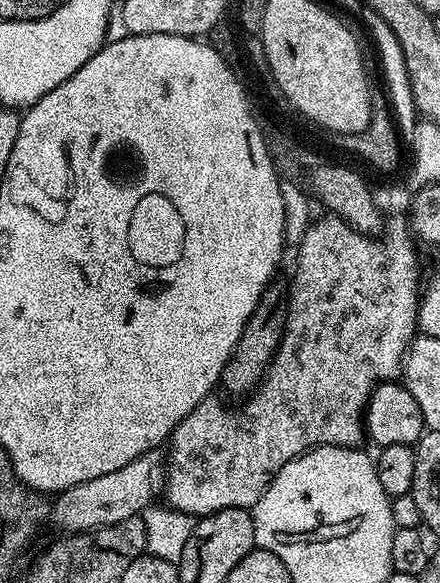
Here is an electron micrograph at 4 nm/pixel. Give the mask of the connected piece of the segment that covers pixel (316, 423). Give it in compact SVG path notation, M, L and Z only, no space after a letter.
M324 215L320 217L304 233L300 241L300 250L296 253L296 278L292 281L292 294L289 292L286 297L286 316L284 319L284 334L280 340L280 346L271 367L264 375L258 388L243 402L244 410L241 413L231 413L216 395L210 395L178 427L166 445L166 476L162 481L163 499L169 506L191 515L207 515L217 513L223 509L248 509L262 499L262 495L268 489L268 484L273 481L278 471L286 467L301 453L308 452L318 445L337 445L347 449L355 449L363 446L366 441L366 430L364 427L364 410L368 408L368 401L372 397L378 383L388 383L399 378L402 373L402 366L405 356L418 333L416 320L420 310L420 298L422 296L422 277L420 281L420 257L416 254L418 248L409 226L400 221L387 222L379 239L373 239L367 233L360 233L353 229L347 222L335 215Z

